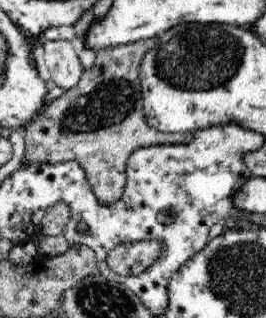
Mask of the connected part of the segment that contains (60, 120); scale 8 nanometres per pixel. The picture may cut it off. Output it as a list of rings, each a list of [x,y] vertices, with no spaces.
[[[159,38],[141,40],[116,48],[97,51],[95,66],[89,70],[84,70],[78,85],[52,100],[40,116],[26,128],[25,156],[21,165],[77,161],[81,168],[86,170],[88,182],[92,186],[92,191],[97,200],[101,204],[111,204],[115,200],[121,200],[123,192],[125,192],[125,186],[127,186],[125,164],[136,149],[157,144],[190,144],[194,140],[191,131],[162,133],[151,128],[145,119],[144,102],[141,95],[141,63],[147,52],[155,47],[157,40]]]

